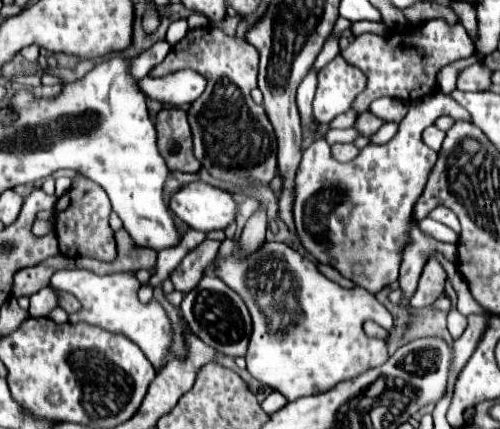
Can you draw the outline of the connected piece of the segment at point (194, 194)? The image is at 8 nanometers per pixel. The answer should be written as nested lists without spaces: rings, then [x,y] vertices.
[[[203,181],[183,185],[171,197],[173,213],[191,229],[209,233],[227,229],[237,219],[237,203],[231,193]]]

